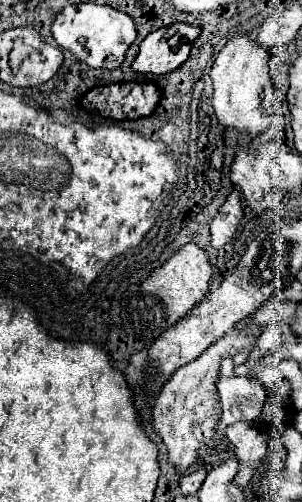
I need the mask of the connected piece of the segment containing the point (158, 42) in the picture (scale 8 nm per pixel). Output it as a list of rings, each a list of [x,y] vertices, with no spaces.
[[[174,23],[152,31],[142,43],[140,53],[132,63],[136,73],[166,75],[180,67],[192,49],[192,43],[200,35],[200,27],[190,23]]]

